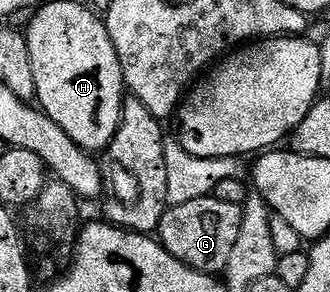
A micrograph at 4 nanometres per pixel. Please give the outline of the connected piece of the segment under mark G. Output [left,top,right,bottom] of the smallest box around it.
[158,196,245,276]

